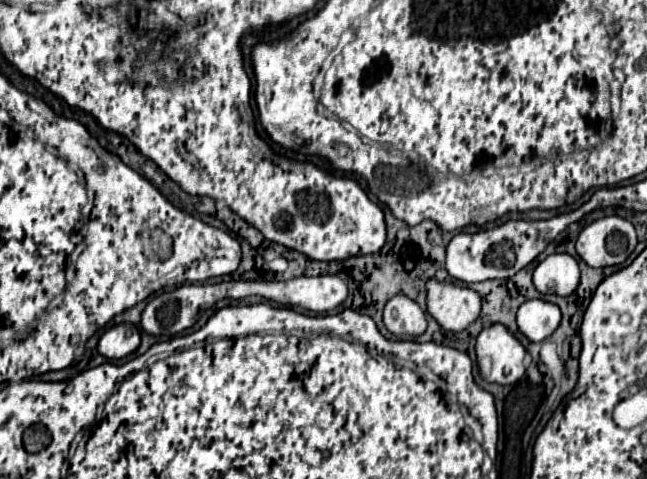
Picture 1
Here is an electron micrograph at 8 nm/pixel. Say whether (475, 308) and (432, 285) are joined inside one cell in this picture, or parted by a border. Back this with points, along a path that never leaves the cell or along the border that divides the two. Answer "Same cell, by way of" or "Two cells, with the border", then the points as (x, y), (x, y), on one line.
Same cell, by way of (466, 293)

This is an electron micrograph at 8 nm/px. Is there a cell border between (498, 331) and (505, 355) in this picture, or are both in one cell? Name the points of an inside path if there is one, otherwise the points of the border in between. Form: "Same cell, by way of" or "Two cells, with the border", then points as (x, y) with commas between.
Same cell, by way of (502, 343)

